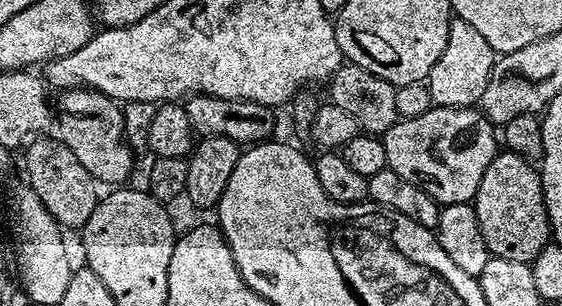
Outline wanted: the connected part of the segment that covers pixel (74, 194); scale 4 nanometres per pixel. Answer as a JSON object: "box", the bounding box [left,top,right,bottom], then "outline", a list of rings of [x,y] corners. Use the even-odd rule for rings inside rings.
{"box":[23,138,101,230],"outline":[[[43,138],[32,139],[25,148],[27,153],[23,156],[23,168],[27,171],[26,183],[35,191],[37,198],[41,198],[45,210],[53,214],[60,228],[81,230],[85,222],[89,222],[89,214],[93,214],[101,199],[97,181],[91,177],[89,170],[85,170],[85,166],[81,166],[81,162],[77,162],[73,150],[69,150],[62,140],[39,139]]]}

